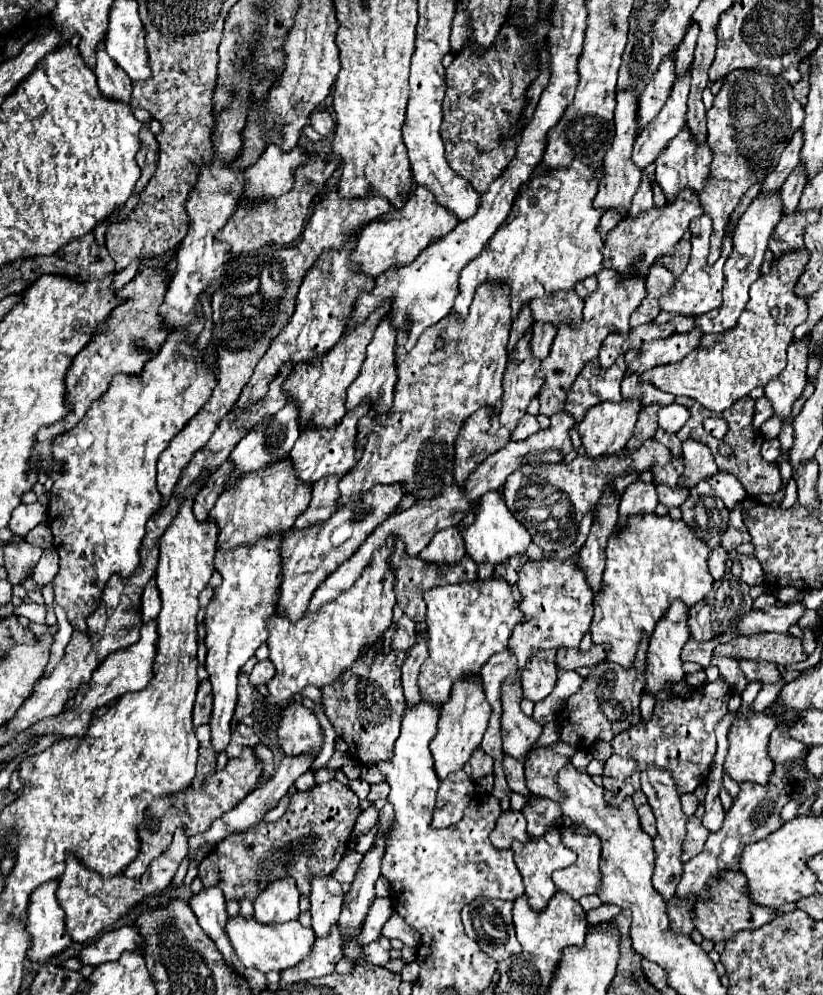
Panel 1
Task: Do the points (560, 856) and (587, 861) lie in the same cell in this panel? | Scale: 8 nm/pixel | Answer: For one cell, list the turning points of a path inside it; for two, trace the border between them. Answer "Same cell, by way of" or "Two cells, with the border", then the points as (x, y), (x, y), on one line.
Two cells, with the border (557, 891), (556, 885), (553, 881), (553, 873), (555, 871), (571, 866), (577, 860), (577, 854), (562, 842), (561, 829)

